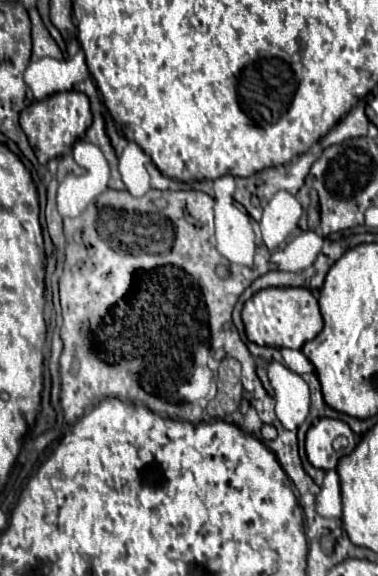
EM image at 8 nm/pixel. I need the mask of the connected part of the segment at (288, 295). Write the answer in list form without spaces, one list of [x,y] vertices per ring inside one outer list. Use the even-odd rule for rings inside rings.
[[[266,288],[254,294],[242,308],[242,322],[250,342],[258,346],[276,346],[300,350],[322,330],[318,300],[310,290],[302,288]]]

